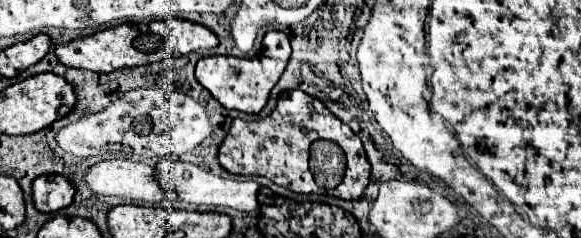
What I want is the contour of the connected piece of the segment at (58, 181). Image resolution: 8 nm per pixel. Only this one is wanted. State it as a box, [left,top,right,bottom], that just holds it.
[33,175,73,213]

